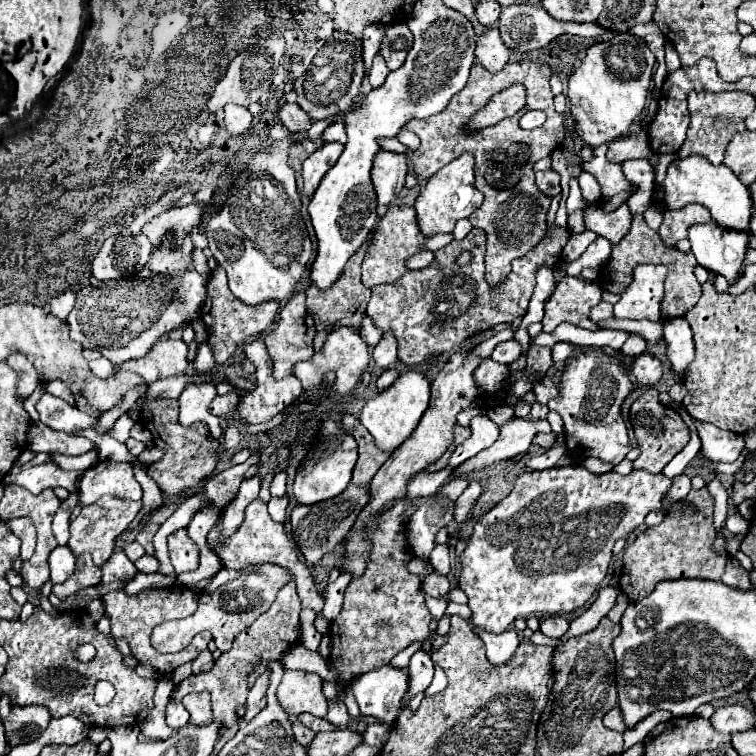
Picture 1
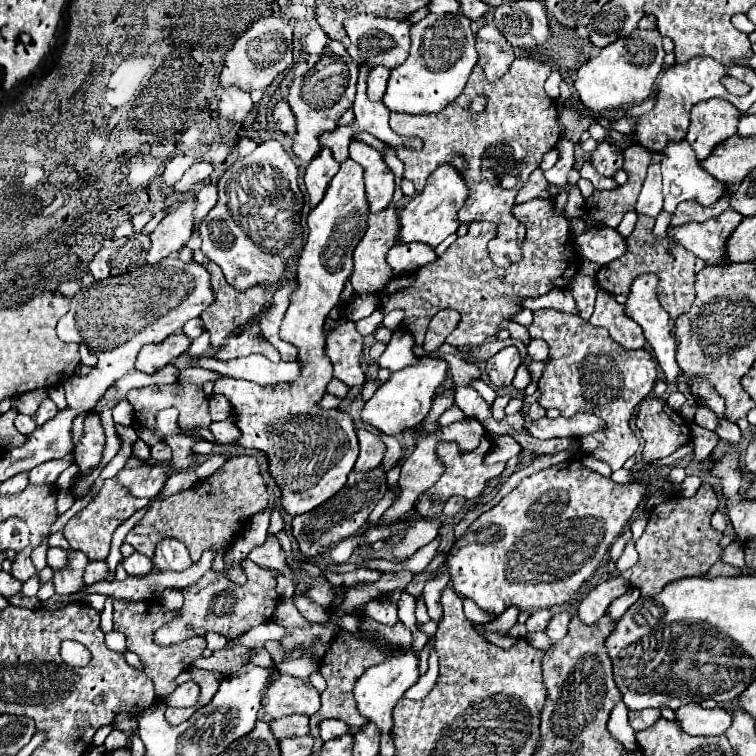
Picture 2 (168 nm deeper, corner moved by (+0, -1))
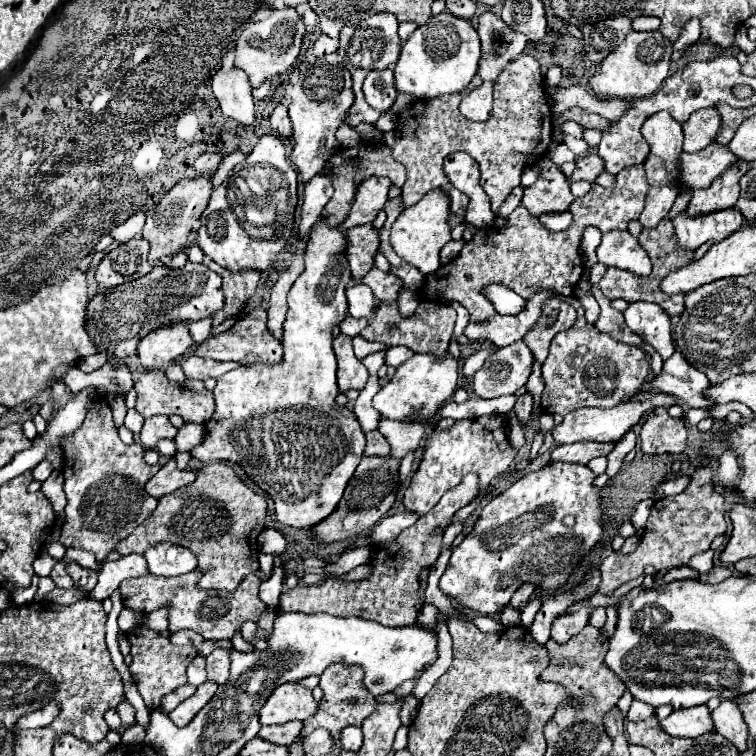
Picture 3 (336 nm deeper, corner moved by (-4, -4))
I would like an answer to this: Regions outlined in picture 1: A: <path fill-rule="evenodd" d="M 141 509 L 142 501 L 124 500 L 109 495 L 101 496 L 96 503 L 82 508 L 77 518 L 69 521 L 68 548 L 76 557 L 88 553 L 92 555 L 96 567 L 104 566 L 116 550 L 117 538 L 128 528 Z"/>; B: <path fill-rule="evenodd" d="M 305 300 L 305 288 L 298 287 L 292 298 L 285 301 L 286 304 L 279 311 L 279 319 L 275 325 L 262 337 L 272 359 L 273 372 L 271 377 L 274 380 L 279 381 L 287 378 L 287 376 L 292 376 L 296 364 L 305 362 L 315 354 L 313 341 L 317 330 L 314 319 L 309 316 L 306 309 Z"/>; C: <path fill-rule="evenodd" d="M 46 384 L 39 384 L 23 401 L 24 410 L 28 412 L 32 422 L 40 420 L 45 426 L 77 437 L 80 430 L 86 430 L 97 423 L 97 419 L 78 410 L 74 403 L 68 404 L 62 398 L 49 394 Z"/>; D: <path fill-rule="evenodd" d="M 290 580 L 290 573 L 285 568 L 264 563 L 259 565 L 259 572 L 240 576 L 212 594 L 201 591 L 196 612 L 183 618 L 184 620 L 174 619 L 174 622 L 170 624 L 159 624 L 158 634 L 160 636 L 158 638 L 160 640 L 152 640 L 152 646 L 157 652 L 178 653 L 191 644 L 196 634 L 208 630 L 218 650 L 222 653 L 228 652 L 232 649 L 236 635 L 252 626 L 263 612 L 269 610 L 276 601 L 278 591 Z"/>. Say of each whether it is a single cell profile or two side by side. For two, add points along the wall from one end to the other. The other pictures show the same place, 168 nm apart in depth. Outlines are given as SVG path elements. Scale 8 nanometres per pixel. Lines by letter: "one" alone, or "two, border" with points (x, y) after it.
A: one
B: one
C: two, border (46, 392), (35, 404), (39, 419)
D: one

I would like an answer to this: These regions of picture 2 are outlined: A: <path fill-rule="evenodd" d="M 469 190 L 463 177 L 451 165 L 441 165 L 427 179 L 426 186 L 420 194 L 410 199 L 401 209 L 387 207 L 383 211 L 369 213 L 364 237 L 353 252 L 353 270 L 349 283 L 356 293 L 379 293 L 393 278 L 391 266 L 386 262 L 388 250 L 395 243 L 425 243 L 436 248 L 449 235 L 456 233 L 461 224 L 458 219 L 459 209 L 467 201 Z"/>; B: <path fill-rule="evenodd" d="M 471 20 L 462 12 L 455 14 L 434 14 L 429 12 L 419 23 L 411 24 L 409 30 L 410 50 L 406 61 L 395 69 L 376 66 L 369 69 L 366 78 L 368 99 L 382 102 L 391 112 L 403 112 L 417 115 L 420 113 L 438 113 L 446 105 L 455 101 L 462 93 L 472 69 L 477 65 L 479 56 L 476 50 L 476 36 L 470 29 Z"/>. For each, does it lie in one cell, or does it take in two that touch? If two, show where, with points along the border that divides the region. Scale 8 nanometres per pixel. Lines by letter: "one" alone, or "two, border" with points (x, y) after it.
A: two, border (400, 209), (398, 211), (399, 228), (395, 235), (397, 241)
B: two, border (391, 70), (386, 86), (381, 101)

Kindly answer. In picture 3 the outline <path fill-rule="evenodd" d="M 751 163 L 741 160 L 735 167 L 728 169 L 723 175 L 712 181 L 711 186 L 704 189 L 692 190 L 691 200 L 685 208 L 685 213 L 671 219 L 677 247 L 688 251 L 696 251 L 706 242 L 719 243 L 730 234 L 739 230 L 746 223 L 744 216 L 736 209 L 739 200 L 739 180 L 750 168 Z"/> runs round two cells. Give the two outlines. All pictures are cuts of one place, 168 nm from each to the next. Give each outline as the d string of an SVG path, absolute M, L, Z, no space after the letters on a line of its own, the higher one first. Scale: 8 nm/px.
M741 160L740 163L736 163L735 167L728 169L712 181L708 188L693 189L685 213L690 217L701 217L735 207L741 190L739 180L751 168L751 165Z
M736 207L701 217L690 217L687 213L681 213L671 221L677 247L688 251L696 251L706 242L722 242L746 223Z

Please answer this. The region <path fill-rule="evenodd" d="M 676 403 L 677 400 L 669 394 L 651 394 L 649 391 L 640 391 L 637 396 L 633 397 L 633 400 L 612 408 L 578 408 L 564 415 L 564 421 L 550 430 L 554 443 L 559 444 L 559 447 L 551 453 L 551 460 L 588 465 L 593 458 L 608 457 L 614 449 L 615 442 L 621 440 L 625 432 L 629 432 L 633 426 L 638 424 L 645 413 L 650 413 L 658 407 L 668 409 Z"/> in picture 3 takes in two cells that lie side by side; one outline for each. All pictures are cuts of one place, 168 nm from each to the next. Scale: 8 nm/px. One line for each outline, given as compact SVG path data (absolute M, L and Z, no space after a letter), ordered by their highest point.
M640 391L637 396L633 397L633 400L612 408L578 408L578 410L564 415L564 421L553 426L550 434L553 436L554 443L559 445L573 444L581 441L615 443L617 440L621 440L625 432L629 432L633 426L638 424L645 413L650 413L650 411L654 411L658 407L668 409L676 403L677 400L669 396L669 394L651 394L649 391Z
M594 441L559 445L551 453L551 460L553 462L588 465L593 458L608 457L608 454L614 449L614 445L615 443L599 443Z

